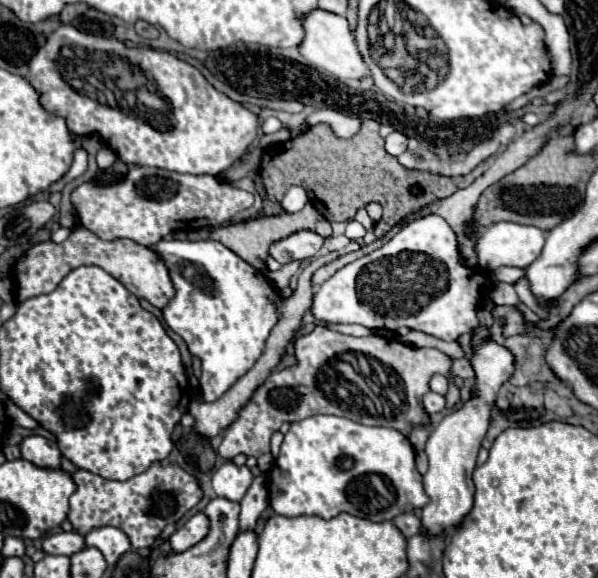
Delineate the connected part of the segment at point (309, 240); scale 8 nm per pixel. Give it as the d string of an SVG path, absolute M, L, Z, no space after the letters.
M302 229L270 245L270 257L274 257L278 263L290 263L296 259L312 259L320 251L322 243L324 239L318 233Z

